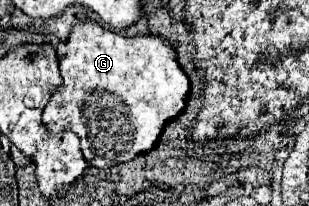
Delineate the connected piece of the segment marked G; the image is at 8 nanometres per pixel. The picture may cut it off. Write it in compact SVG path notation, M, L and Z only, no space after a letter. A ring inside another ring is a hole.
M91 20L73 26L65 46L67 56L59 64L63 84L57 88L57 92L51 96L51 102L43 110L43 124L47 132L75 132L81 138L81 152L85 162L99 170L125 164L141 154L151 152L159 142L165 124L183 114L185 100L189 98L191 90L189 78L177 64L173 46L153 34L125 38L121 32L107 30Z

